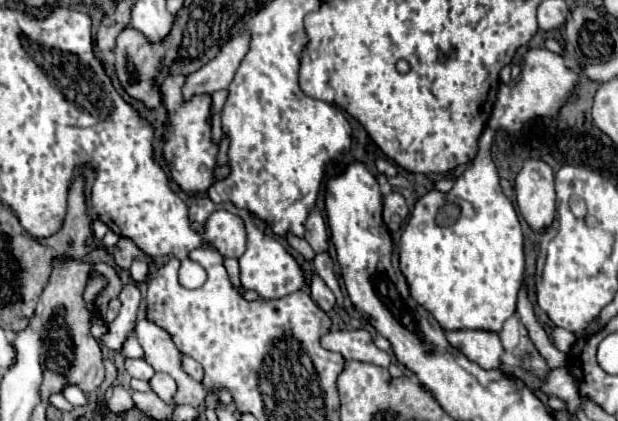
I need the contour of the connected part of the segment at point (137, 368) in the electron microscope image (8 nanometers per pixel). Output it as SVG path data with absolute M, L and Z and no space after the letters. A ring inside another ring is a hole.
M143 358L125 359L124 368L128 373L130 373L130 377L144 379L144 381L148 381L148 379L154 375L154 369L152 369L152 367L150 367Z

